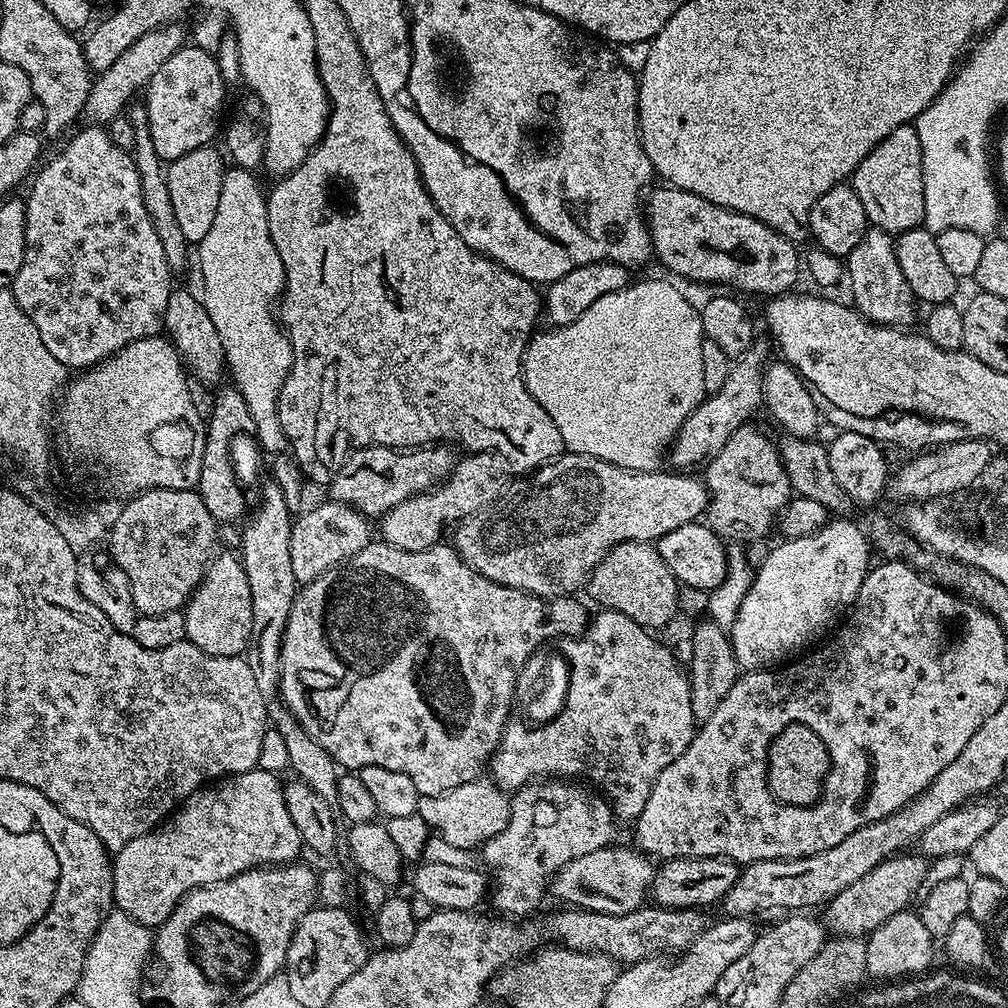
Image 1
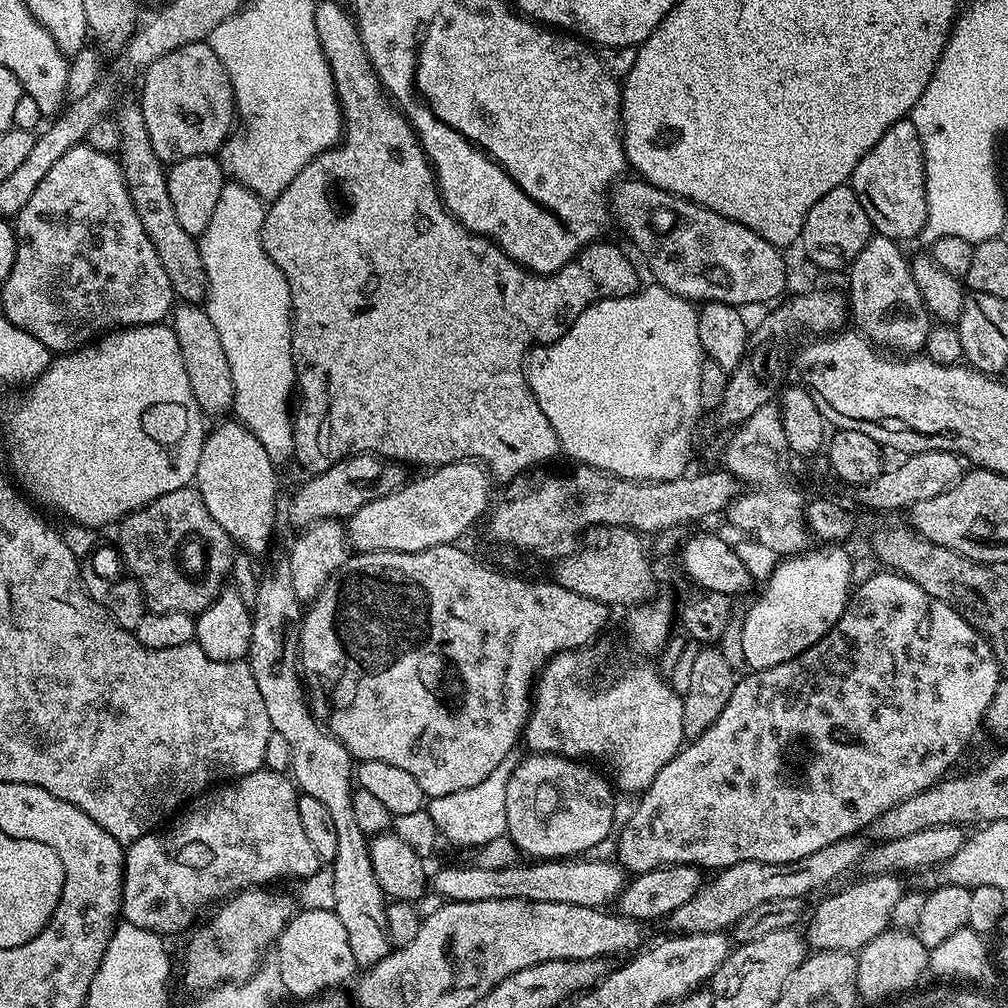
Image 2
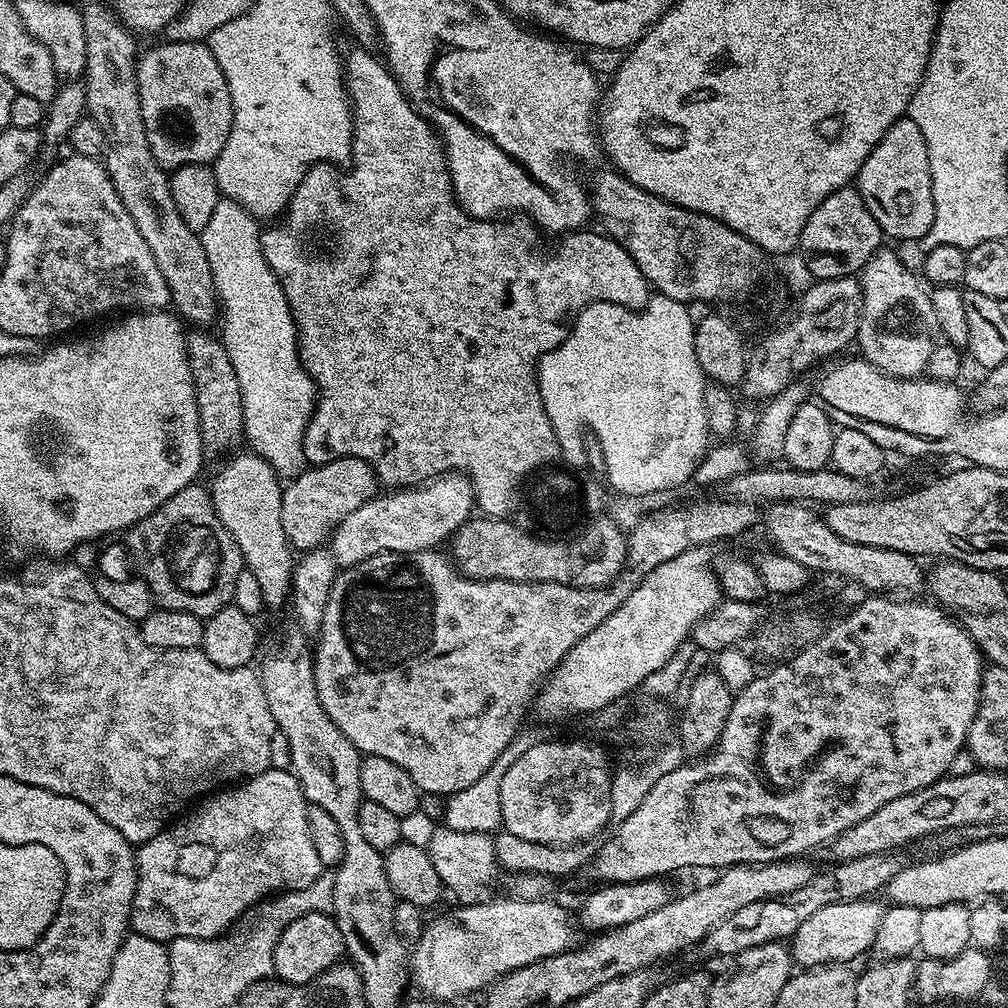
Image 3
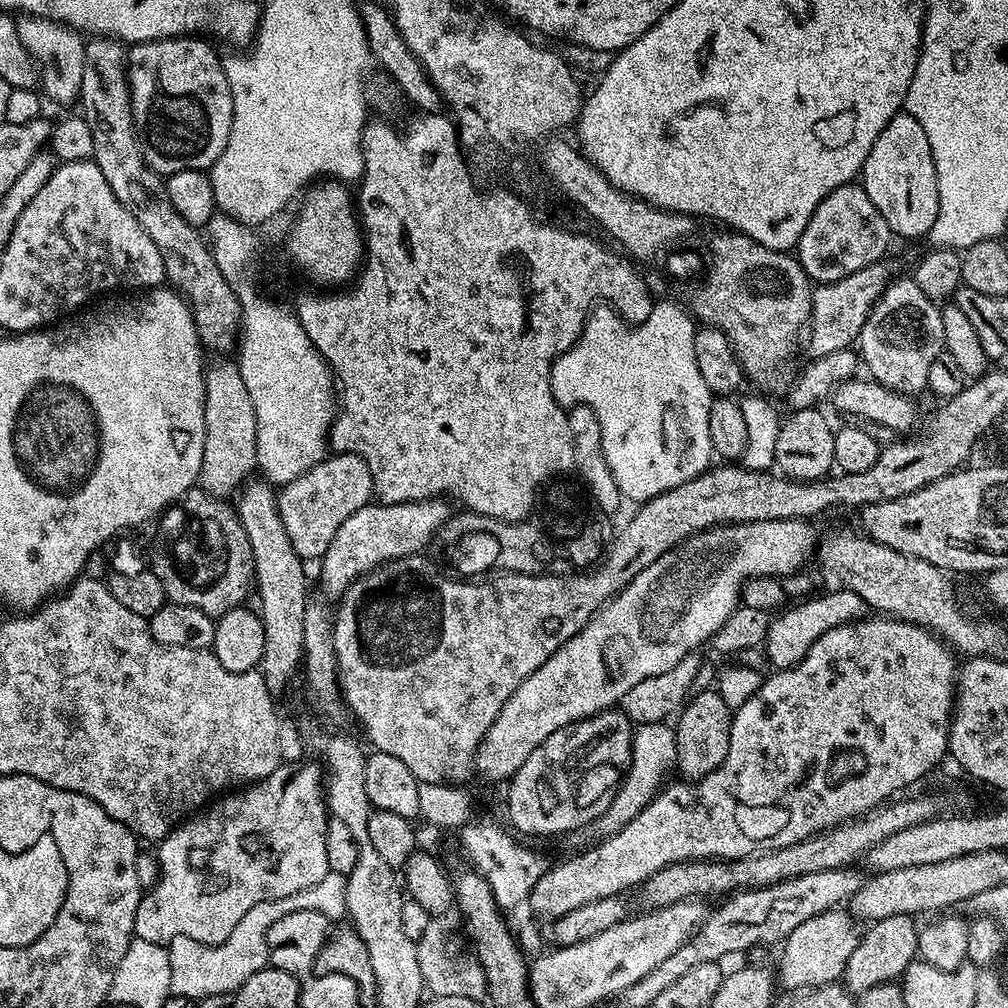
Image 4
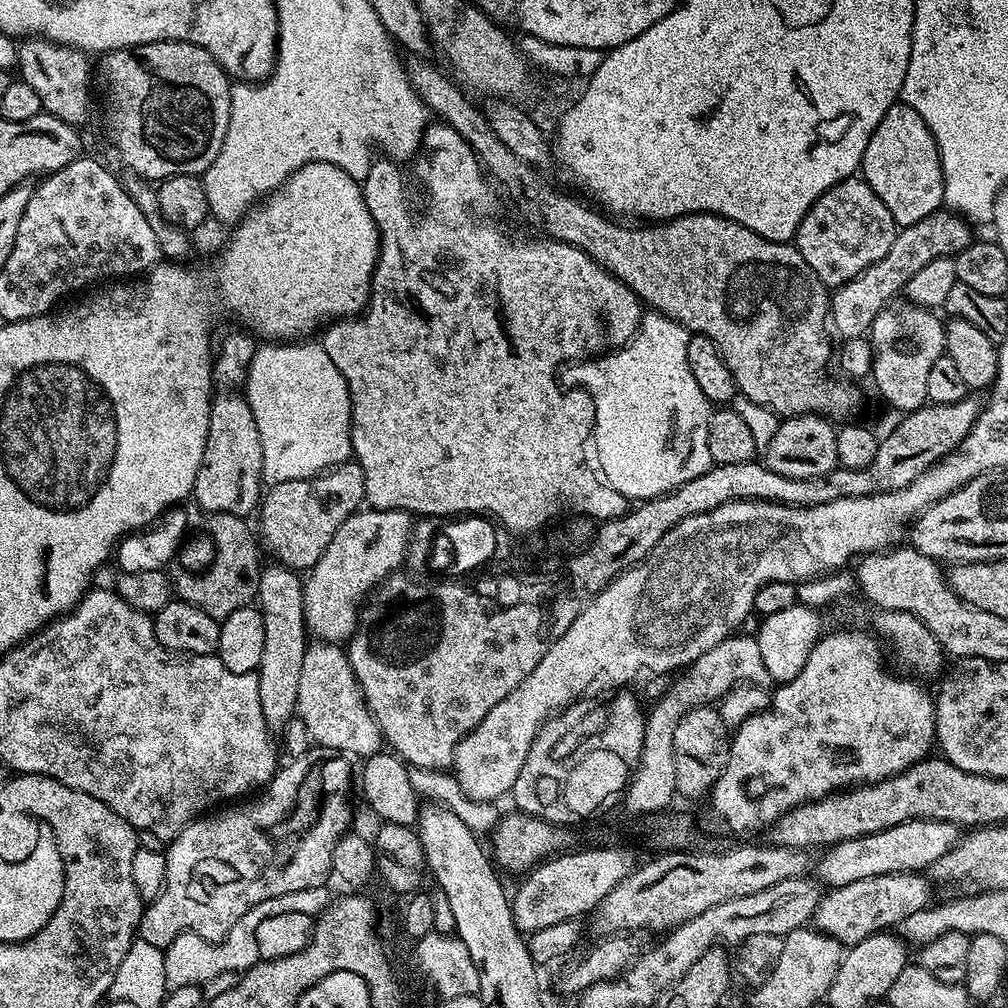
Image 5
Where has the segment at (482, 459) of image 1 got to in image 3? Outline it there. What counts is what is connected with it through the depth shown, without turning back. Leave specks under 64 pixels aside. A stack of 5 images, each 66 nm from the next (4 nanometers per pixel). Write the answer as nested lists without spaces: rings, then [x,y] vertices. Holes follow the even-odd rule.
[[[463,474],[437,476],[415,488],[377,494],[354,514],[346,514],[330,537],[330,553],[337,565],[357,564],[380,552],[419,552],[436,550],[473,515],[476,495]]]

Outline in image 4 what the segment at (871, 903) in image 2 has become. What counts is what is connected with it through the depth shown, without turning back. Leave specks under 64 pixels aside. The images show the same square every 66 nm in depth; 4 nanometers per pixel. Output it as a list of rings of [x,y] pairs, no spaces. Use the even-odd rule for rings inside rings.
[[[829,910],[809,918],[807,922],[802,922],[802,926],[798,926],[798,930],[794,930],[794,934],[790,934],[788,939],[783,941],[784,953],[780,956],[780,976],[778,972],[779,987],[781,984],[782,987],[788,988],[784,990],[803,990],[837,983],[843,977],[850,954],[853,954],[854,948],[858,946],[861,935],[861,925],[847,910]]]

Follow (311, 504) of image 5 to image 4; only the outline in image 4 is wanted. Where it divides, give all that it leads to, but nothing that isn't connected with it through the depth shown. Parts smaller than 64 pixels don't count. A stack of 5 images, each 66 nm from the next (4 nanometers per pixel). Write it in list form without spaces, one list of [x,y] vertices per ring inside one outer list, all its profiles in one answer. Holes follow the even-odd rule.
[[[337,452],[315,464],[306,474],[294,478],[279,489],[276,505],[286,528],[286,538],[294,546],[301,560],[319,561],[326,554],[338,526],[358,510],[362,510],[373,499],[370,466],[362,462],[353,452]]]

